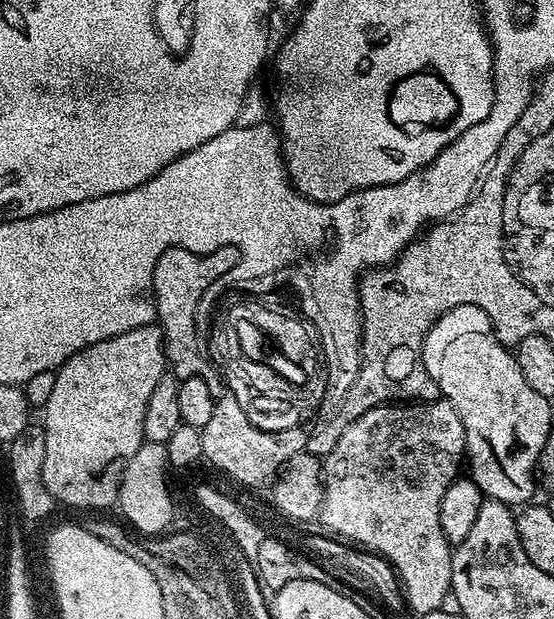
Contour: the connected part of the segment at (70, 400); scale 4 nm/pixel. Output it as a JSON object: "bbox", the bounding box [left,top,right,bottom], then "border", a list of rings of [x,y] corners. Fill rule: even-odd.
{"bbox":[42,322,165,508],"border":[[[156,322],[91,344],[60,365],[54,378],[54,390],[42,409],[42,427],[46,434],[46,462],[42,462],[42,478],[46,482],[46,490],[56,492],[61,505],[104,508],[107,504],[117,503],[124,467],[145,443],[144,419],[150,394],[154,386],[158,386],[158,378],[165,374],[164,330]]]}

